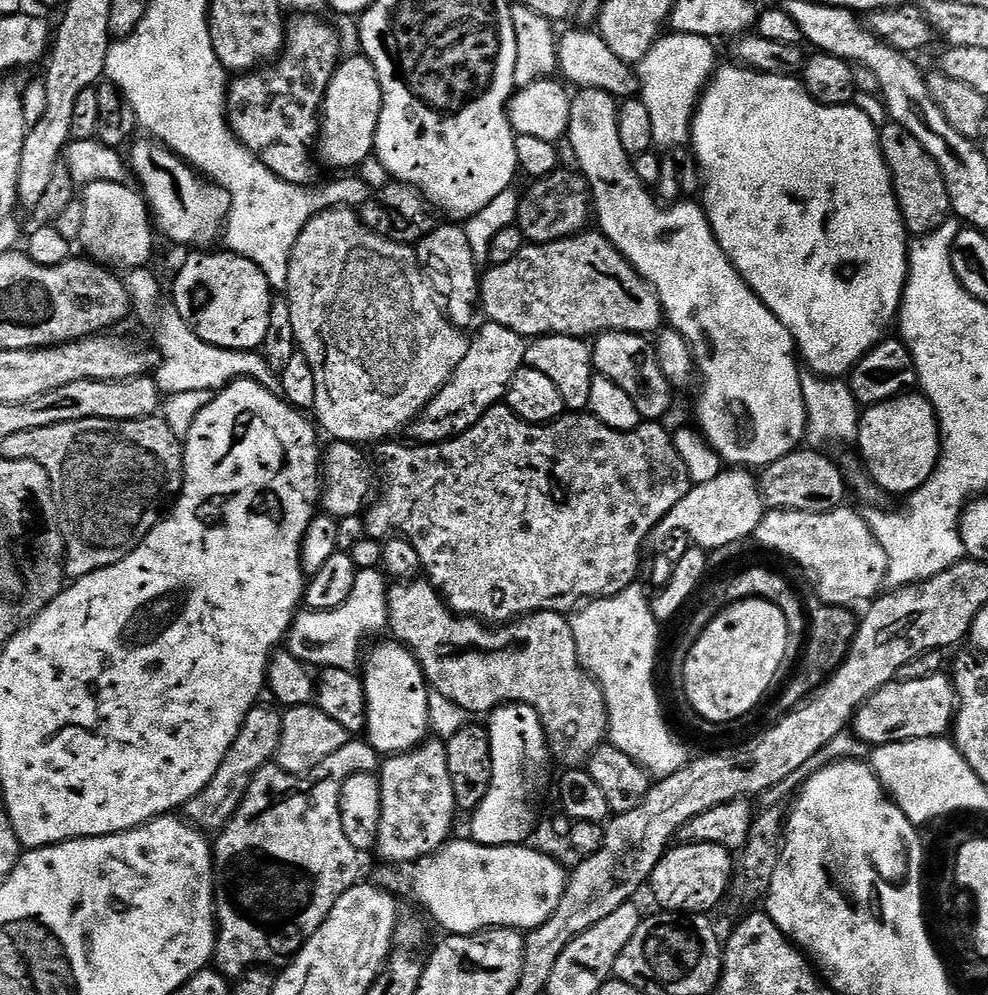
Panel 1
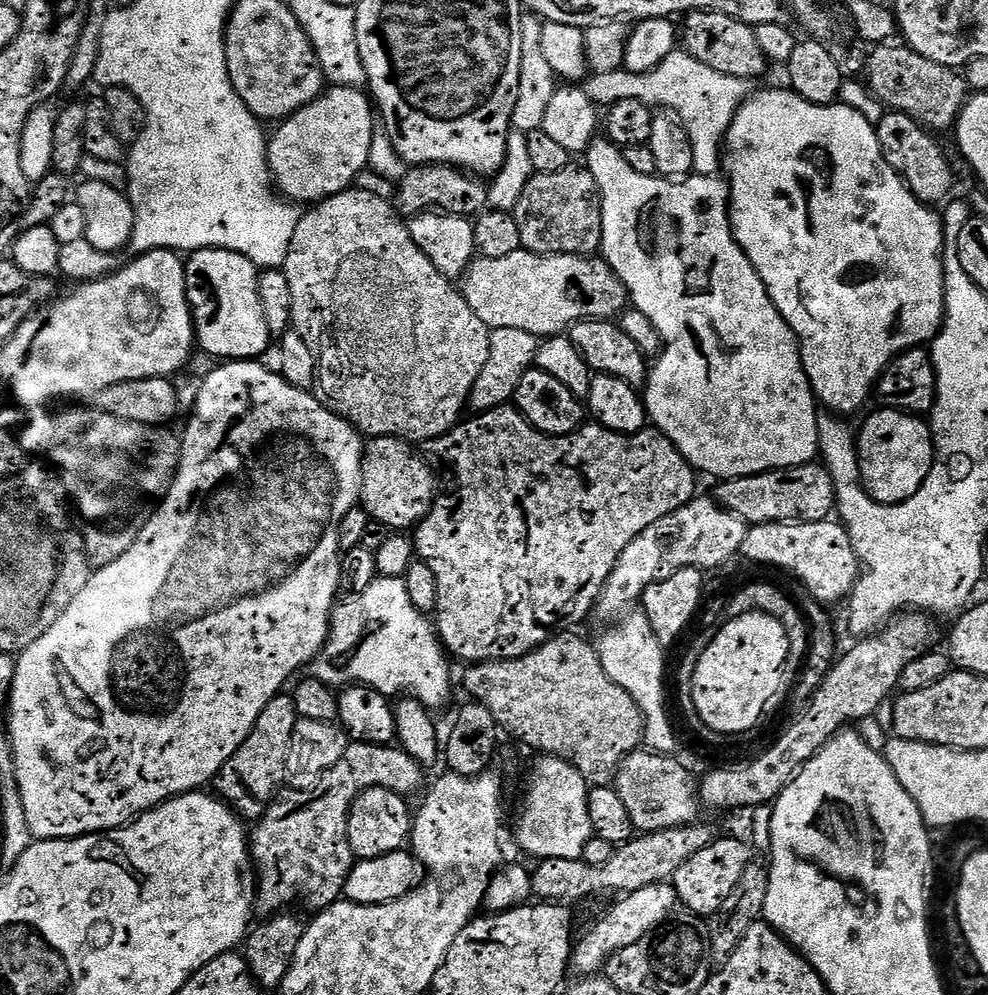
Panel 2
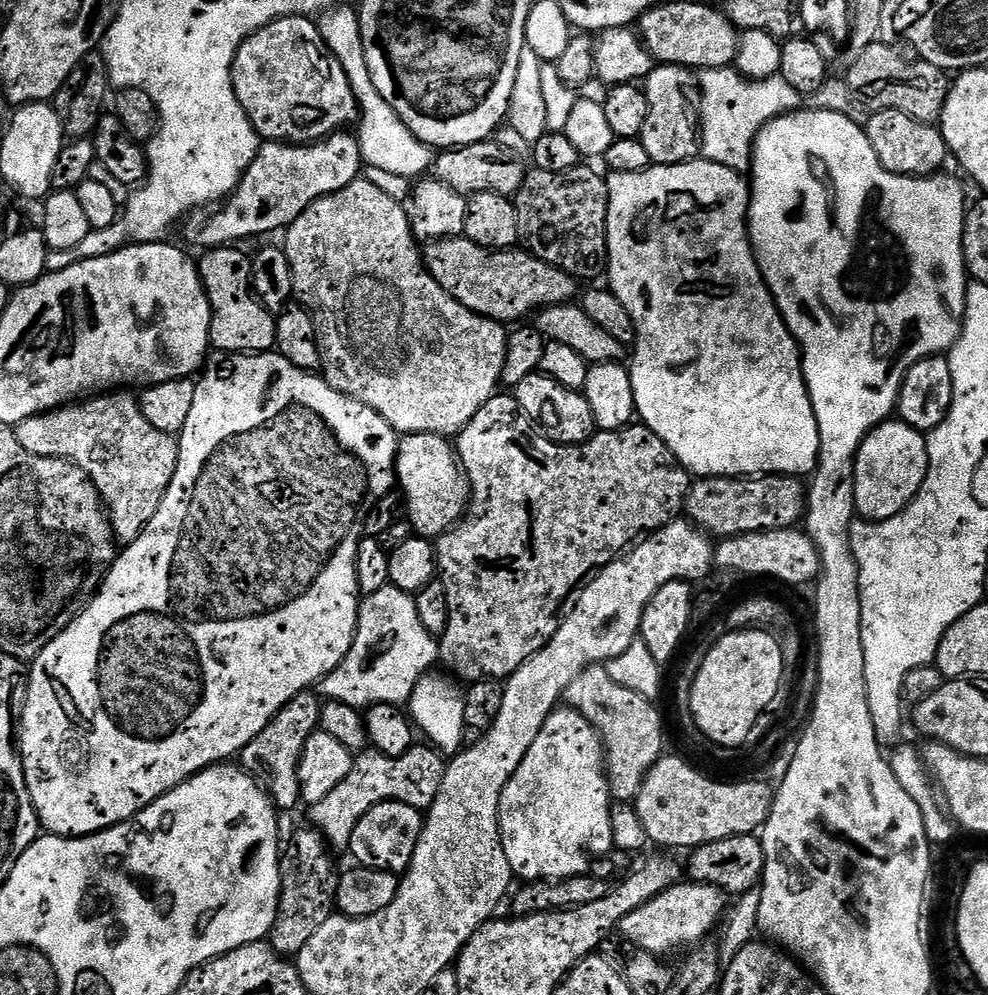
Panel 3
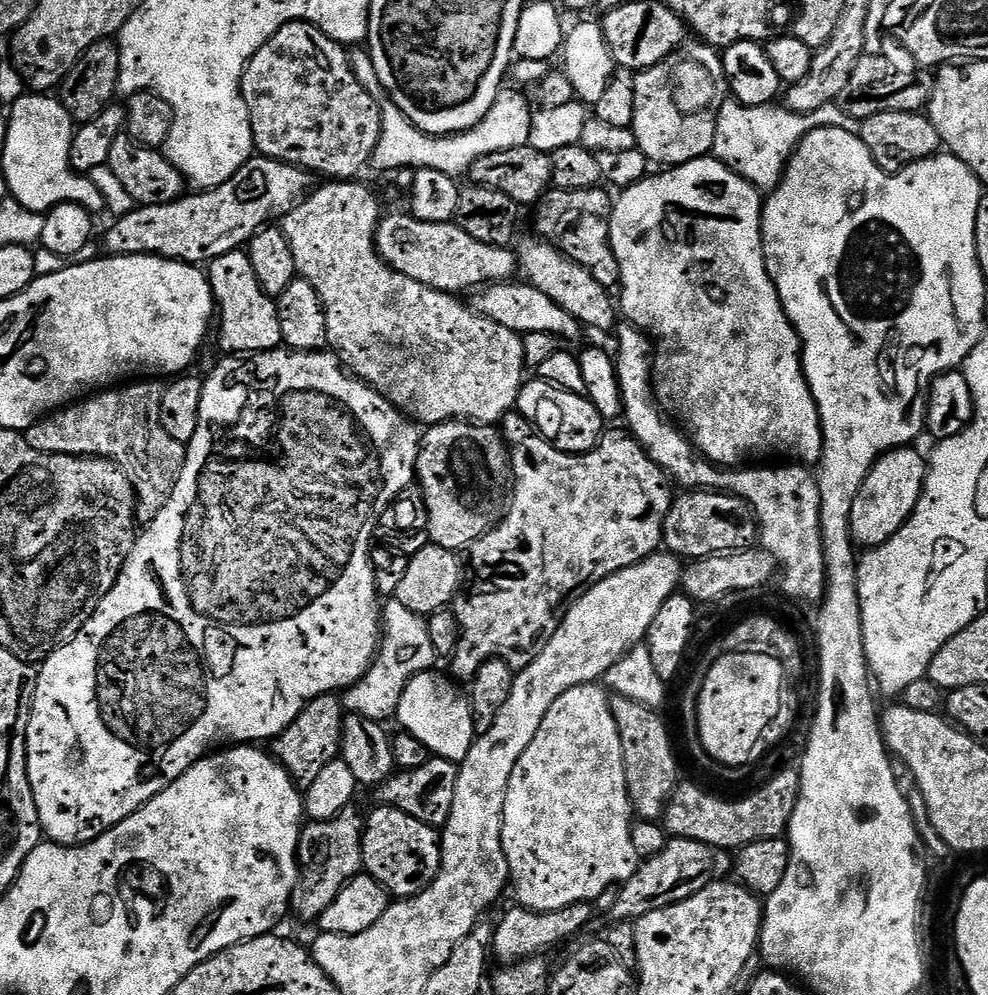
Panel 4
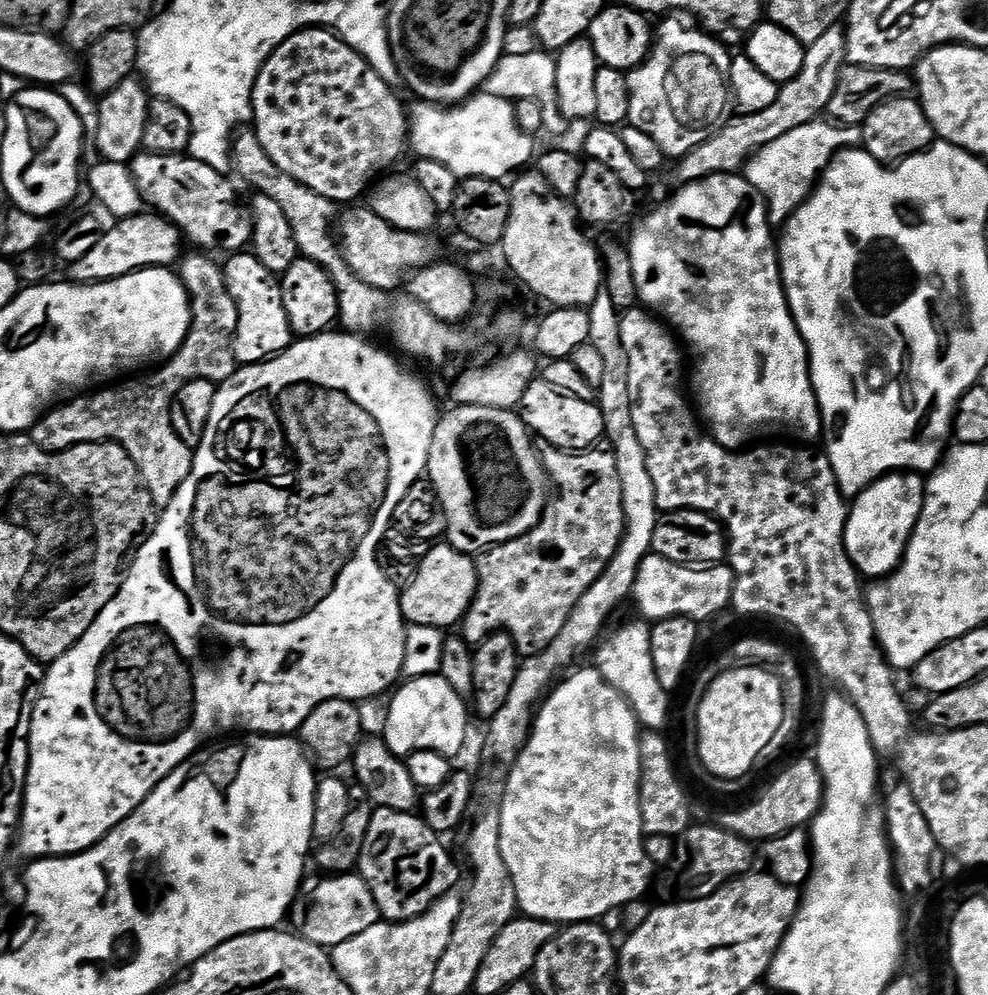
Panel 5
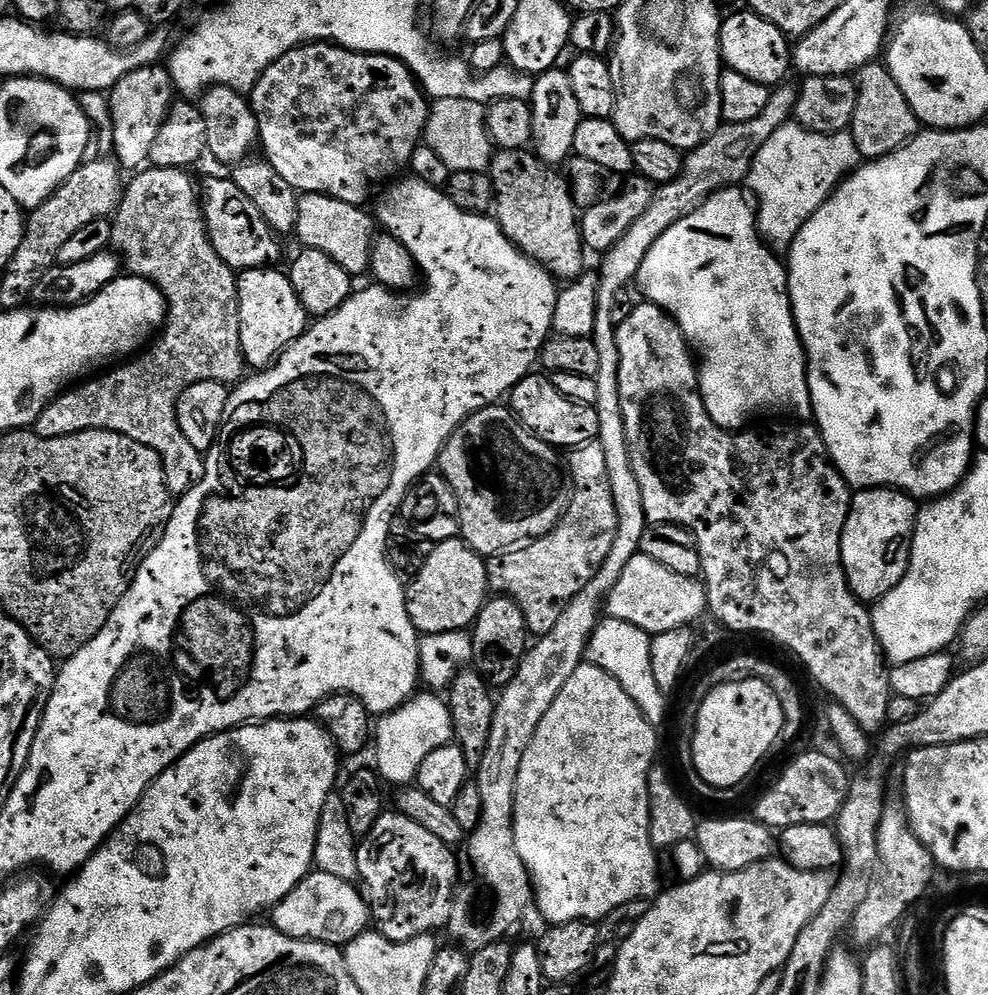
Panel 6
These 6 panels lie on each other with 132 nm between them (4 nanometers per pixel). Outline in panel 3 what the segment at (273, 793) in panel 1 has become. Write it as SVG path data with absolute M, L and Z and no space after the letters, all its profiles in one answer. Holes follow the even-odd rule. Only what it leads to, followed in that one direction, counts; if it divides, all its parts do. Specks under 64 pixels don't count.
M413 746L399 758L390 758L375 750L365 750L353 759L350 774L342 780L330 794L317 804L311 805L311 827L323 832L325 840L333 849L348 848L354 834L354 826L374 806L387 800L397 800L421 810L432 807L442 790L446 760L437 749L431 746Z

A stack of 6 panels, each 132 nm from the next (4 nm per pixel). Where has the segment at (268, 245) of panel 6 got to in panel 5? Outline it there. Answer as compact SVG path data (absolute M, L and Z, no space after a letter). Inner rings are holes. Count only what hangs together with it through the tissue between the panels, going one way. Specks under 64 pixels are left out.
M139 151L130 165L134 186L141 195L143 203L153 213L164 216L171 224L176 225L185 237L188 236L197 244L197 249L212 250L217 248L223 254L243 252L252 243L252 214L247 207L240 205L236 197L236 188L227 179L225 173L214 170L214 166L206 166L206 162L198 162L187 154L154 154Z

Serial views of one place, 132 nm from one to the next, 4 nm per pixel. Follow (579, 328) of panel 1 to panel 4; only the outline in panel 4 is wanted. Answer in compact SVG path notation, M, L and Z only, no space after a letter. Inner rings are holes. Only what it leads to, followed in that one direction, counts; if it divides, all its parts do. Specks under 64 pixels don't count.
M411 214L388 216L376 225L376 251L394 270L405 272L414 282L436 288L439 292L464 294L467 288L479 289L513 279L518 272L518 256L511 247L495 248L470 238L455 222L422 222Z

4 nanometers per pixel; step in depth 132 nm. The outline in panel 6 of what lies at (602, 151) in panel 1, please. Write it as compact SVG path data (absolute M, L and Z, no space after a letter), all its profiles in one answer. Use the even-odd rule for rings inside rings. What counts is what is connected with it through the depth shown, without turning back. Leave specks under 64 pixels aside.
M735 187L715 192L698 210L674 222L674 226L650 246L638 277L643 295L663 308L684 332L699 360L700 393L704 396L706 410L720 428L729 430L747 429L752 416L767 408L772 412L792 411L796 418L808 418L814 412L808 385L808 361L788 293L787 267L762 239L757 213L749 197L744 197L740 191Z

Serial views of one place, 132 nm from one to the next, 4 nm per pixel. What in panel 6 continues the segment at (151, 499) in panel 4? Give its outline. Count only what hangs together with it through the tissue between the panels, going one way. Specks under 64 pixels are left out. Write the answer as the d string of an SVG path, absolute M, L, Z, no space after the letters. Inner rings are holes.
M155 166L137 171L133 175L136 177L127 181L122 202L110 220L112 244L115 251L122 254L126 261L127 271L131 275L151 280L167 300L166 323L159 333L160 341L158 336L151 347L141 351L131 362L116 366L121 368L113 367L100 374L97 380L92 380L73 392L61 391L59 396L44 407L34 425L34 431L42 438L62 438L86 430L110 430L134 438L150 446L164 459L168 489L174 494L189 492L193 484L200 483L206 465L205 455L190 444L190 438L186 438L178 422L176 407L182 394L190 386L194 386L194 382L240 382L246 376L240 298L236 285L238 276L212 245L212 239L208 236L208 222L204 218L202 192L201 189L200 192L196 189L192 174L183 168Z

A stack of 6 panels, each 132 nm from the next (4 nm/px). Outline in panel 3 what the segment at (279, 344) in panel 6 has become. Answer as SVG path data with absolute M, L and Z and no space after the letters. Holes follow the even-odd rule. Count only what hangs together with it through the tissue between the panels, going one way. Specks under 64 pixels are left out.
M225 246L209 248L199 257L200 281L212 307L212 334L210 344L213 349L224 354L259 354L270 352L276 346L276 320L273 313L266 311L252 291L252 261L249 253L239 252L239 247Z

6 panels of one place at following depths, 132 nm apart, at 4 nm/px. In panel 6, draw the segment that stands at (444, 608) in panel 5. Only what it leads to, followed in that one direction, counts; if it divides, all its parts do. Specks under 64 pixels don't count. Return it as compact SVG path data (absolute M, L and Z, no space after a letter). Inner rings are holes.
M460 538L439 541L433 548L436 549L424 556L422 570L416 576L411 577L406 588L408 613L412 619L412 625L416 627L417 632L425 636L446 634L447 632L462 632L471 629L490 596L488 565L485 557L481 556L480 553Z

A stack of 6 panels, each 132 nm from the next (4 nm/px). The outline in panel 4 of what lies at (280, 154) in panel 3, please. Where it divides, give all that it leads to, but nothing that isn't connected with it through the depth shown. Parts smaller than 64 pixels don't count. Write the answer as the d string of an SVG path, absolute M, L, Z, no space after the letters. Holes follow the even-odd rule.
M254 154L222 186L185 194L169 204L145 204L111 221L112 229L104 236L105 253L114 256L162 256L165 260L182 260L186 264L207 265L222 254L243 249L262 228L293 212L313 187L313 177L303 168L283 164L269 156Z

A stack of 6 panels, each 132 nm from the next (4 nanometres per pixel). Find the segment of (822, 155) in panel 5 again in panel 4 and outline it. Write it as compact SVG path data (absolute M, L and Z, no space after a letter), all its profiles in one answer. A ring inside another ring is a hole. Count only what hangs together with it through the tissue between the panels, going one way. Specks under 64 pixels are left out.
M731 98L724 101L722 110L718 114L718 130L716 131L715 159L733 168L744 180L749 180L758 190L771 190L777 188L792 153L800 145L800 140L806 138L815 128L841 128L847 132L859 133L860 121L840 109L839 103L827 104L813 112L791 112L787 106L773 102L762 106L746 106Z

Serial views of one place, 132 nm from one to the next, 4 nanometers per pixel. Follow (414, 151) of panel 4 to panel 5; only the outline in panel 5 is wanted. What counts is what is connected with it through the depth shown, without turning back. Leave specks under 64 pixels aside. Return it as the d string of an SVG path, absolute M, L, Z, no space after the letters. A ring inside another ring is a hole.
M480 90L475 94L468 97L467 100L462 104L457 104L455 106L445 106L442 104L429 104L427 102L416 102L416 105L411 105L410 115L408 118L408 144L410 145L411 151L412 148L417 153L415 154L421 160L433 160L434 162L442 162L442 166L446 166L446 170L450 170L454 173L455 176L459 176L461 178L467 178L470 176L484 176L488 180L498 180L503 181L505 179L504 176L511 177L513 174L519 173L521 170L527 169L529 167L528 164L533 163L534 160L534 152L532 156L532 140L533 137L529 135L529 133L523 132L518 126L518 122L516 121L516 106L515 103L511 100L507 100L506 98L494 98L494 94L490 94L489 92Z

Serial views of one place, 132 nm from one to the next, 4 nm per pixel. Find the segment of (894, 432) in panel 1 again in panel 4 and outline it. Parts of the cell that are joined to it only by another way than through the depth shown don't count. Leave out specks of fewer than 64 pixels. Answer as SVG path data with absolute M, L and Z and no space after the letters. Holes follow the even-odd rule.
M912 446L894 448L885 456L879 456L870 474L866 474L866 482L862 482L858 498L854 498L854 506L850 510L852 539L861 549L882 546L882 542L894 538L894 534L898 534L898 530L910 518L928 473L925 453L916 450Z

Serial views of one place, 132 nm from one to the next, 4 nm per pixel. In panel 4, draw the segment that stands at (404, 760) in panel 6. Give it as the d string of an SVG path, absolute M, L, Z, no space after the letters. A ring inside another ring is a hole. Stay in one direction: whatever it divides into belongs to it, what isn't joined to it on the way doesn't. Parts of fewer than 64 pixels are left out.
M436 670L415 676L400 695L395 719L400 720L399 727L414 734L414 738L418 738L418 742L422 742L422 746L426 746L433 757L451 760L458 766L466 754L470 754L470 746L478 733L472 721L472 706L468 703L467 695L463 691L459 692L455 688L457 685L445 676L439 676Z

